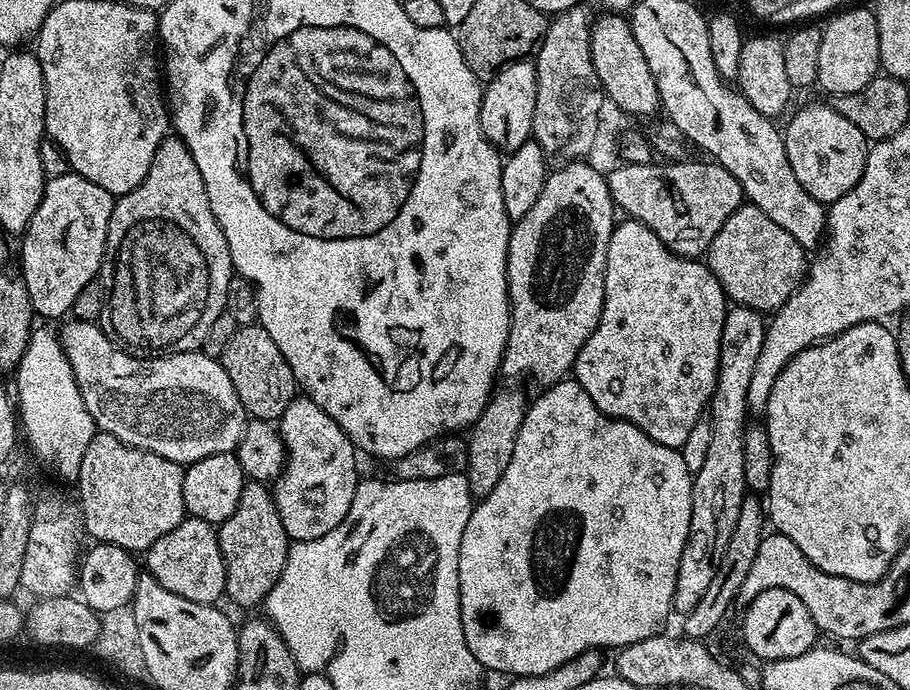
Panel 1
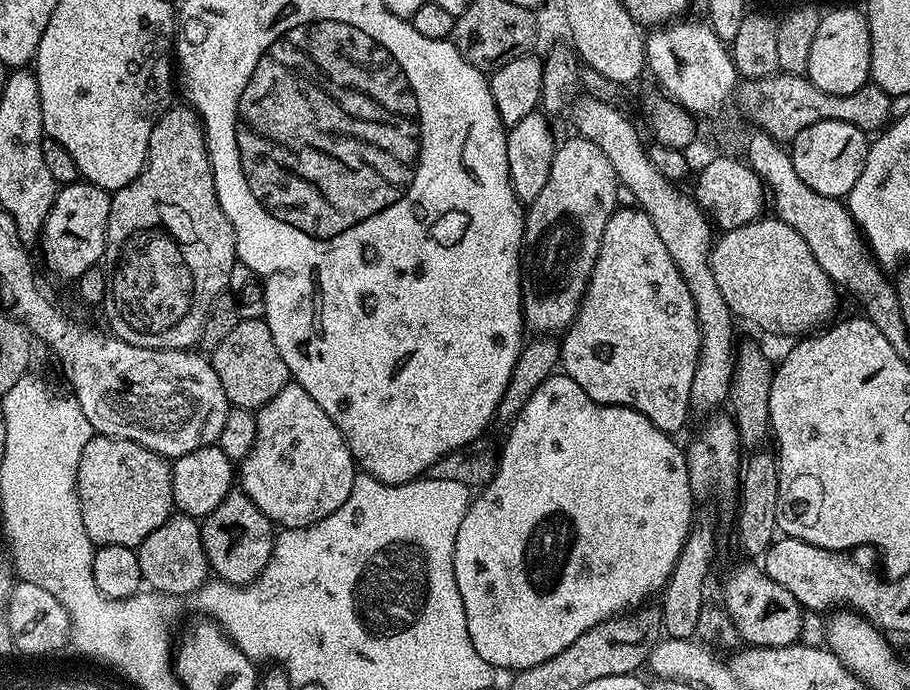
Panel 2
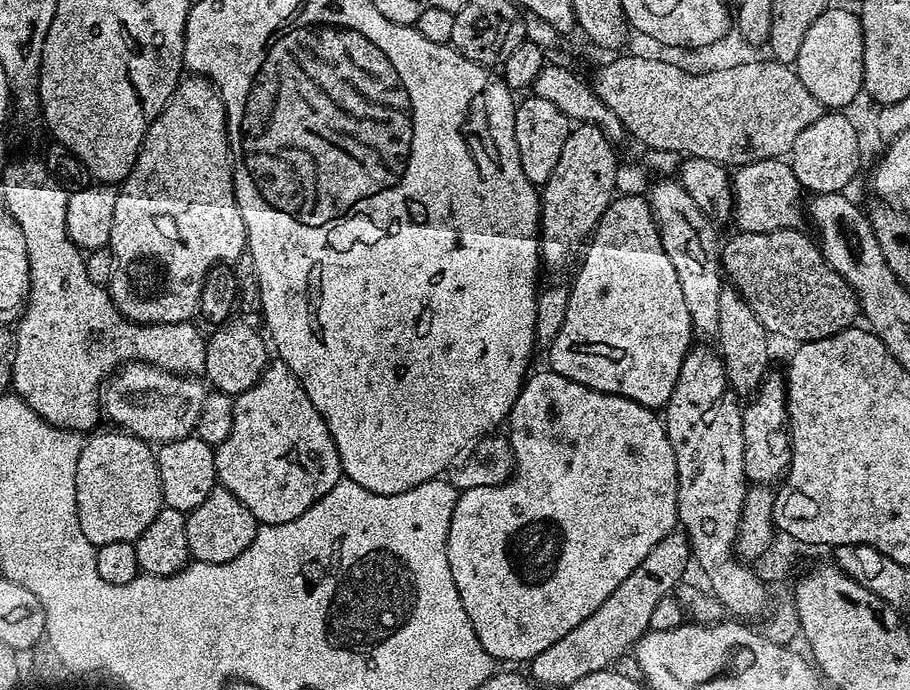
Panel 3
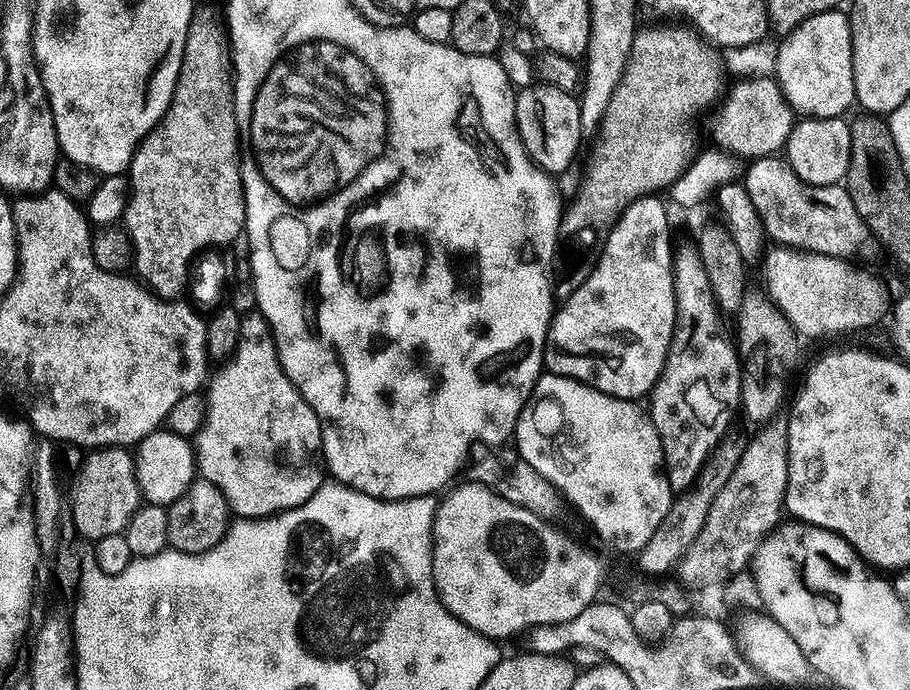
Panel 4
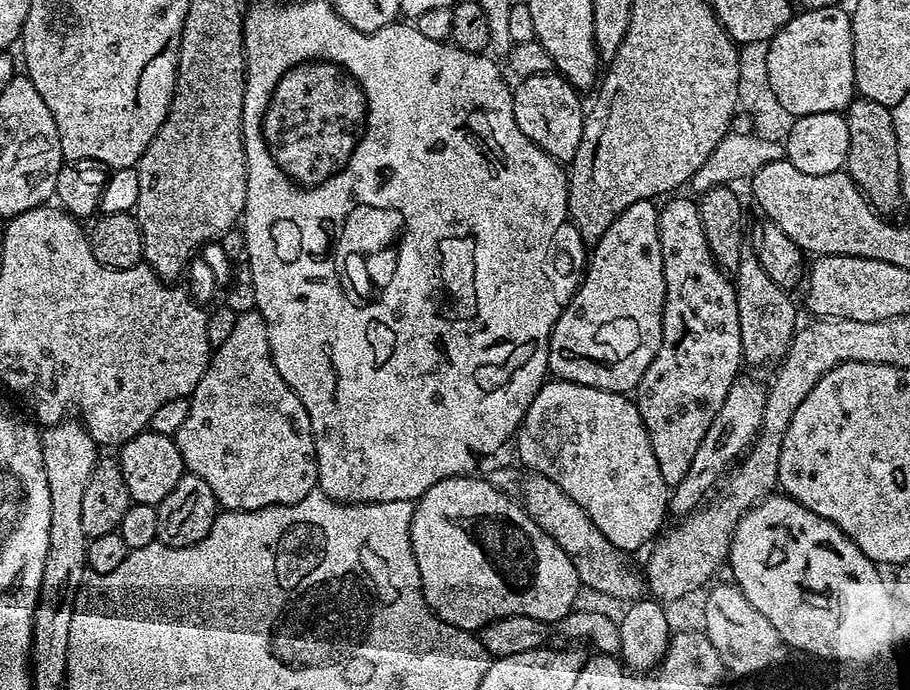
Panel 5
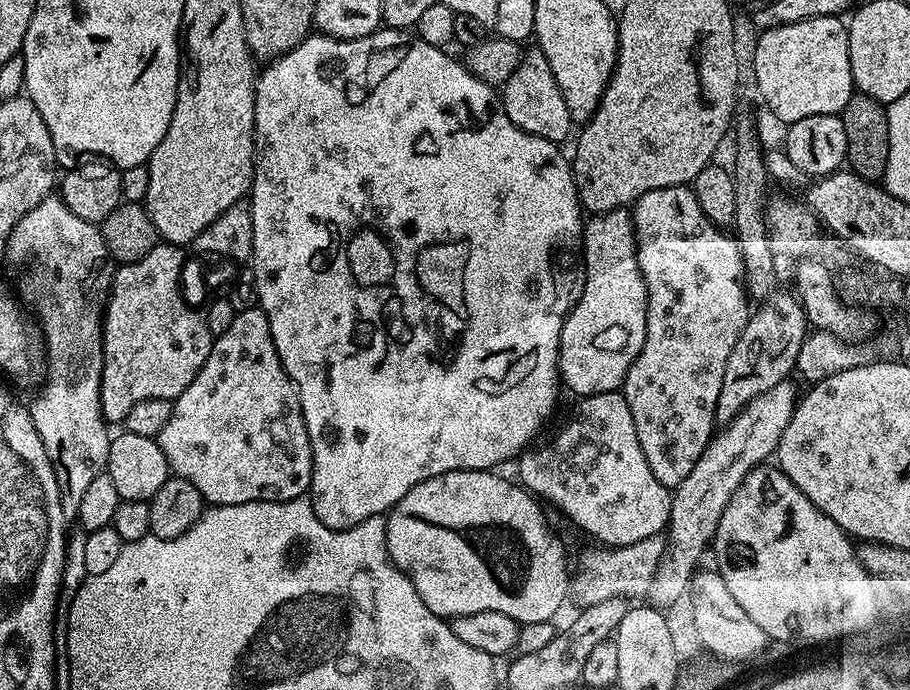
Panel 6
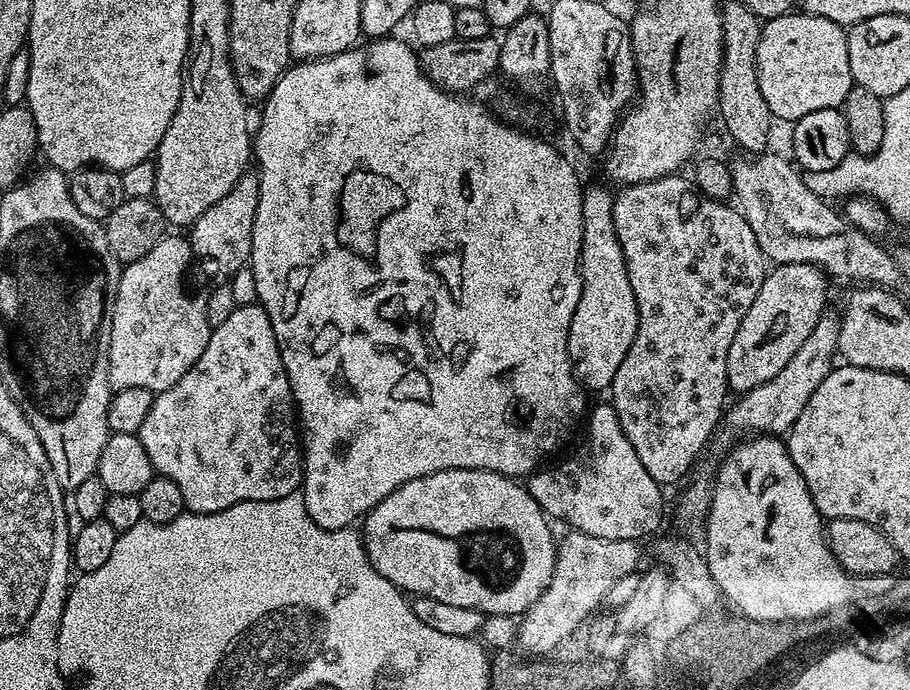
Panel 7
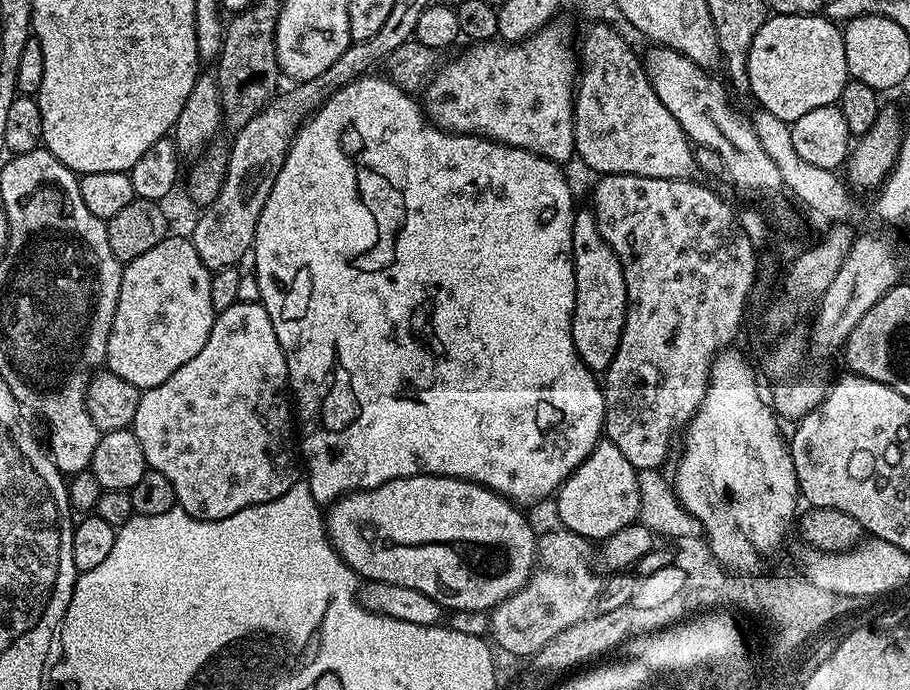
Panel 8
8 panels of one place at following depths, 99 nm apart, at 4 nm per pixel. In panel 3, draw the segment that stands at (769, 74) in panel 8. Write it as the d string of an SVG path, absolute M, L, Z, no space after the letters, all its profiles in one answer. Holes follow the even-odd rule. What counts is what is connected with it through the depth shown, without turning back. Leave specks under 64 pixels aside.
M829 6L814 26L806 30L794 67L802 86L806 86L825 109L847 109L847 104L854 103L864 87L864 39L859 15L855 11Z

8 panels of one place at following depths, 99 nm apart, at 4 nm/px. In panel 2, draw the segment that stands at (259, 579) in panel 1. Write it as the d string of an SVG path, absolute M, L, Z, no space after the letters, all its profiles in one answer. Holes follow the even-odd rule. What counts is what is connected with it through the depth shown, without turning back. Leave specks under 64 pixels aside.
M233 490L214 506L209 516L200 520L202 546L206 550L208 567L226 584L249 584L257 580L270 562L274 525L272 519L245 492Z

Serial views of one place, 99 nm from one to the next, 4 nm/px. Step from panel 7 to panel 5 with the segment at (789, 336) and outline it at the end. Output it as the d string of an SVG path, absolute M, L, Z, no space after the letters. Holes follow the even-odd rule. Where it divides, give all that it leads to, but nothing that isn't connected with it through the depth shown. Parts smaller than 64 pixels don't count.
M747 374L736 377L736 381L730 386L730 394L726 394L726 402L722 402L722 410L718 410L714 422L710 422L710 430L706 430L706 438L702 438L702 446L698 446L698 450L694 453L694 462L690 462L690 470L686 470L686 478L682 478L682 482L678 482L671 489L667 511L672 516L674 514L680 516L676 518L684 518L697 511L713 491L711 488L716 483L719 485L725 473L749 451L764 421L767 397L768 389L763 383L755 384Z

